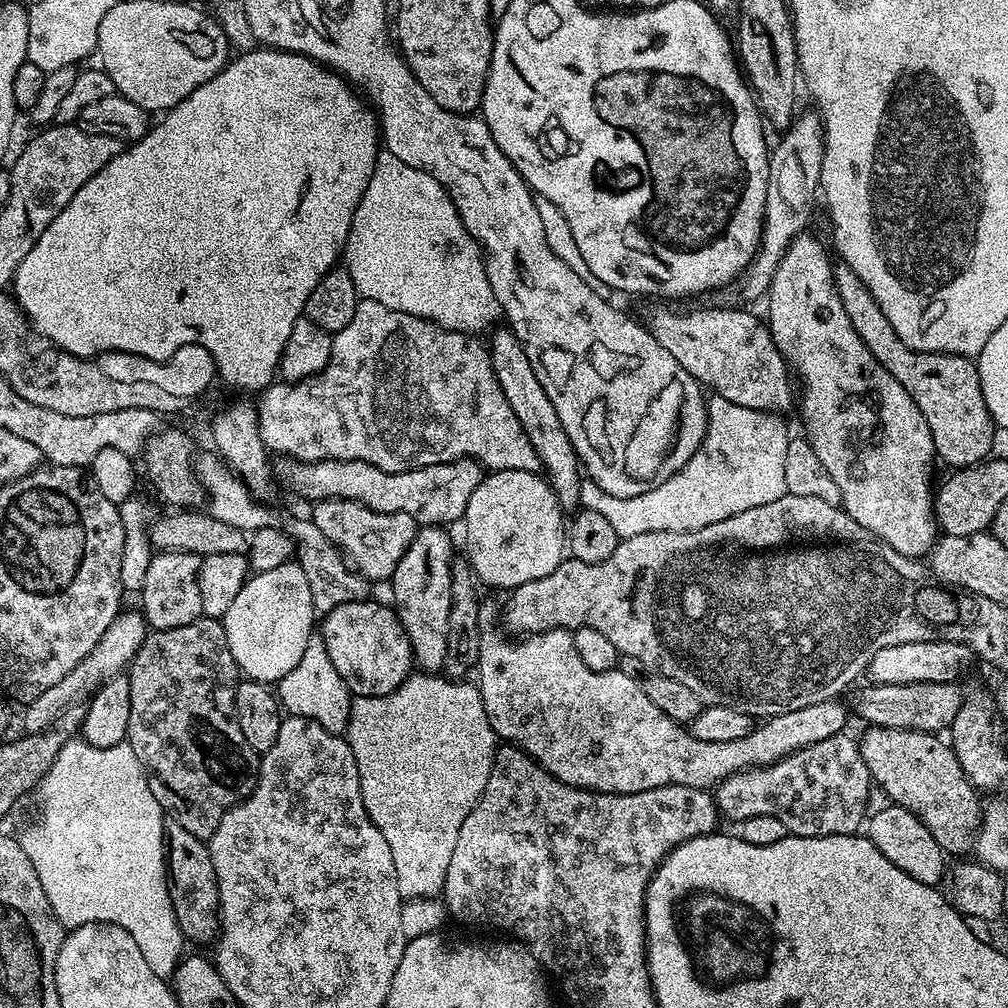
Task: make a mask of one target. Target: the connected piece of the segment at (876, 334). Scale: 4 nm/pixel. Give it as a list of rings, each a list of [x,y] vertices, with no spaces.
[[[843,262],[837,263],[834,271],[838,298],[842,298],[842,306],[846,306],[850,326],[858,330],[858,338],[866,342],[866,350],[870,350],[870,354],[874,354],[874,358],[878,358],[878,362],[902,382],[906,394],[914,398],[914,406],[922,410],[922,418],[926,418],[926,426],[930,426],[930,438],[934,438],[937,457],[943,463],[945,460],[952,464],[953,469],[981,463],[991,453],[988,451],[996,440],[998,429],[992,423],[992,415],[982,394],[975,359],[953,352],[919,352],[906,346],[906,342],[898,338],[894,326],[890,326],[886,314],[882,314],[882,306],[874,302],[874,294],[866,290],[862,278],[858,278],[858,274]]]

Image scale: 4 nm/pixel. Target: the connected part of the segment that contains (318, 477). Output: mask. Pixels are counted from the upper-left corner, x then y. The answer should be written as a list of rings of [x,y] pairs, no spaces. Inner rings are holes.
[[[282,460],[276,466],[277,481],[284,482],[296,496],[301,496],[307,502],[317,500],[353,500],[375,512],[389,512],[390,514],[410,514],[420,526],[452,526],[464,515],[470,494],[480,485],[482,479],[481,465],[475,460],[455,460],[434,466],[422,466],[405,472],[387,472],[378,470],[366,462],[357,460],[319,460],[314,464],[304,461]]]

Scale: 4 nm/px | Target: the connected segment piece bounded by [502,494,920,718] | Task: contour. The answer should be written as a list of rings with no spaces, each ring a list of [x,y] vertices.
[[[786,494],[778,498],[778,502],[766,502],[766,506],[754,506],[754,510],[742,510],[742,514],[734,514],[722,522],[702,526],[702,530],[654,530],[650,534],[623,537],[614,554],[606,558],[606,562],[587,564],[566,558],[553,572],[546,574],[546,578],[522,582],[522,586],[507,593],[508,605],[502,608],[502,624],[504,620],[509,633],[520,632],[519,634],[549,632],[555,628],[575,630],[585,627],[598,630],[598,634],[606,634],[606,638],[614,642],[621,656],[638,658],[638,662],[642,662],[650,670],[666,674],[666,678],[674,678],[674,682],[682,682],[682,686],[694,690],[701,705],[734,707],[751,718],[767,718],[790,714],[790,710],[802,710],[802,706],[814,706],[814,702],[837,699],[843,688],[850,687],[859,676],[865,675],[868,663],[872,661],[874,654],[878,654],[878,650],[916,640],[916,636],[908,634],[913,628],[912,620],[892,620],[900,588],[896,588],[896,592],[888,592],[888,588],[892,588],[892,576],[896,576],[896,568],[900,568],[900,572],[908,572],[908,568],[916,568],[919,561],[903,556],[870,530],[864,529],[842,507],[822,502],[822,498],[802,498]]]

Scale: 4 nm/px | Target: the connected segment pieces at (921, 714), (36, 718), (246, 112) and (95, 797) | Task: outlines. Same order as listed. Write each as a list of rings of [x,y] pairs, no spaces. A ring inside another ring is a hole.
[[[914,682],[913,684],[874,684],[869,683],[868,689],[860,696],[856,704],[856,712],[865,721],[865,725],[873,728],[893,728],[894,730],[918,730],[937,734],[951,729],[954,718],[962,703],[962,691],[959,683],[939,684],[938,682]]]
[[[121,611],[120,615],[114,618],[114,622],[110,622],[106,634],[102,634],[98,646],[94,646],[94,650],[90,650],[90,654],[86,654],[86,658],[82,658],[82,662],[78,662],[78,666],[74,666],[74,670],[70,670],[70,674],[66,674],[62,682],[58,682],[58,686],[50,686],[50,690],[38,694],[38,698],[34,698],[26,705],[23,709],[25,733],[39,734],[42,730],[46,730],[46,726],[50,726],[50,722],[54,722],[54,718],[58,718],[58,714],[66,710],[66,706],[85,703],[85,700],[102,685],[121,675],[131,665],[136,651],[140,649],[150,631],[143,611],[135,611]]]
[[[256,46],[251,50],[241,51],[237,56],[240,56],[237,60],[236,57],[229,59],[222,71],[214,74],[214,78],[210,78],[210,82],[202,82],[202,86],[198,86],[198,90],[194,90],[194,94],[186,94],[186,98],[182,98],[182,102],[178,102],[163,113],[157,119],[160,121],[157,124],[155,121],[142,139],[131,141],[115,158],[106,162],[106,166],[102,166],[102,170],[98,170],[98,174],[94,174],[94,178],[90,178],[90,182],[86,182],[86,186],[82,186],[82,190],[78,190],[78,194],[74,194],[74,198],[70,198],[70,202],[64,207],[62,214],[58,214],[58,218],[54,218],[54,222],[50,222],[50,226],[46,226],[46,230],[42,230],[42,238],[38,238],[38,242],[30,250],[30,254],[26,254],[26,258],[22,258],[14,281],[14,289],[16,288],[14,299],[19,304],[20,311],[27,316],[35,335],[37,332],[38,335],[53,340],[59,351],[85,358],[95,358],[106,351],[124,351],[142,355],[147,359],[163,361],[168,360],[180,346],[186,346],[187,343],[198,343],[213,355],[219,379],[224,379],[232,388],[241,388],[244,392],[259,394],[277,379],[282,350],[286,346],[286,338],[290,338],[290,330],[294,330],[294,322],[298,322],[304,316],[304,307],[310,294],[314,294],[314,286],[318,286],[318,282],[322,282],[322,278],[329,270],[337,267],[338,261],[344,255],[350,226],[354,222],[354,210],[358,210],[358,202],[362,202],[362,194],[366,194],[366,186],[370,186],[370,174],[374,174],[376,156],[382,151],[382,137],[375,111],[370,107],[367,99],[358,94],[357,89],[349,84],[339,72],[324,67],[323,64],[319,64],[317,60],[311,60],[308,56],[299,56],[296,52],[286,52],[267,46]]]
[[[73,738],[69,740],[66,746],[62,746],[62,750],[54,758],[50,770],[38,785],[39,792],[40,817],[24,833],[19,833],[18,839],[22,850],[26,850],[26,858],[30,858],[30,862],[34,862],[34,871],[38,873],[38,882],[42,882],[42,890],[46,890],[46,898],[50,902],[52,912],[58,918],[58,922],[68,930],[87,924],[120,926],[122,930],[126,930],[130,934],[130,938],[134,938],[134,942],[138,944],[138,950],[142,950],[142,958],[146,958],[150,970],[154,970],[154,974],[159,976],[171,977],[185,955],[186,941],[182,930],[178,926],[178,918],[174,918],[174,906],[170,906],[168,873],[164,871],[164,822],[166,813],[160,807],[158,798],[154,798],[154,794],[150,790],[142,762],[138,762],[138,754],[134,754],[134,750],[126,742],[115,744],[109,748],[99,748],[86,743],[83,738]]]

